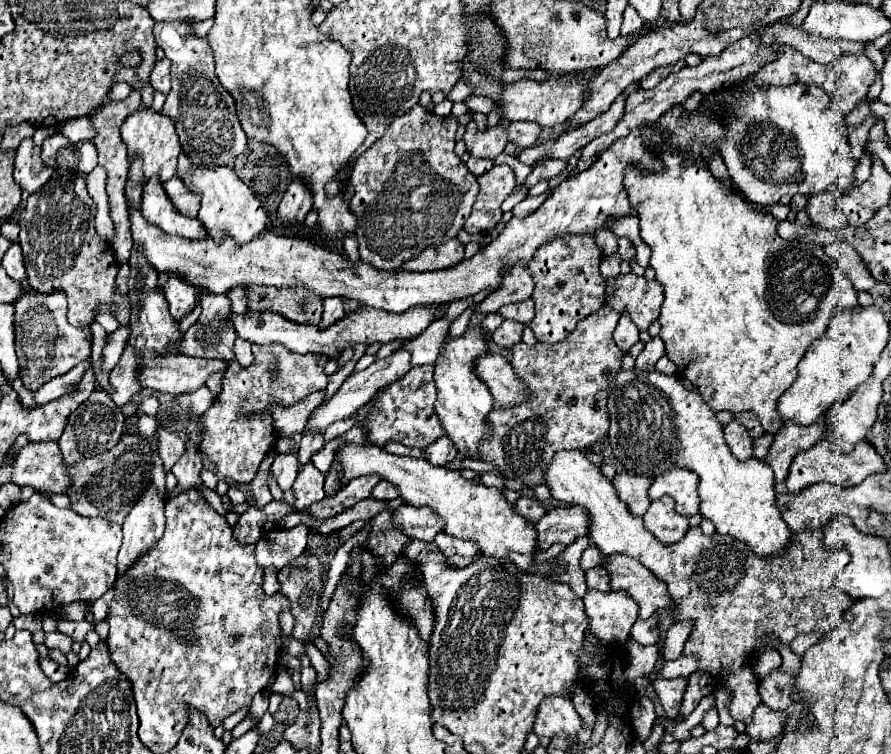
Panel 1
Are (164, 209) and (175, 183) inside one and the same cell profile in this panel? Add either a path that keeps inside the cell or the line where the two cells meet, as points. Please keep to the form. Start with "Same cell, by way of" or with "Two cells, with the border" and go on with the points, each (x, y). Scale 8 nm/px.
Two cells, with the border (162, 184), (163, 189), (166, 189), (170, 200), (178, 209), (178, 212), (188, 218), (197, 219)

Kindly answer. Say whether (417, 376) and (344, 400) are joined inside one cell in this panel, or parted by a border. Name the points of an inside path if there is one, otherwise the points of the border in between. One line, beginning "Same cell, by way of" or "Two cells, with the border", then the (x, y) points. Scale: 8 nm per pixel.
Two cells, with the border (354, 416), (355, 411), (364, 407), (364, 404), (367, 404), (370, 400), (373, 400), (375, 395), (385, 387), (400, 380), (413, 366)

